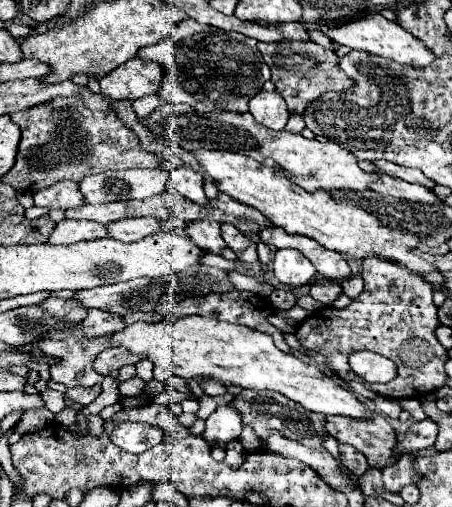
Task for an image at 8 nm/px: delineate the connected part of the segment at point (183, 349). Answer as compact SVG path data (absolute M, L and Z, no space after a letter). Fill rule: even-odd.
M182 317L164 319L158 323L134 323L118 333L108 335L112 347L124 347L128 353L144 355L154 365L168 369L178 377L212 375L216 379L230 381L244 389L274 389L288 399L300 403L308 411L324 415L366 417L366 407L356 395L340 385L336 377L328 377L318 365L280 351L270 335L252 331L244 325L232 325L208 317Z

